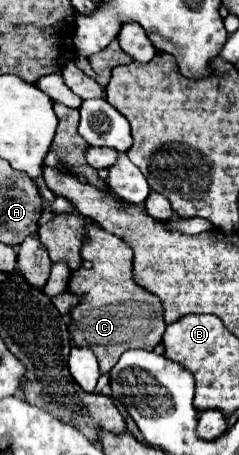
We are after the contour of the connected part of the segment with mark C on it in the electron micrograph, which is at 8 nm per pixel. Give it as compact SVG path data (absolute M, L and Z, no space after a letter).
M98 224L88 226L88 238L82 246L82 262L90 260L94 266L86 270L82 264L72 272L68 292L80 298L70 310L70 336L76 346L88 346L98 358L100 372L106 374L118 362L124 350L142 348L154 350L166 330L160 300L148 290L140 288L132 278L132 250L118 236L102 230Z

